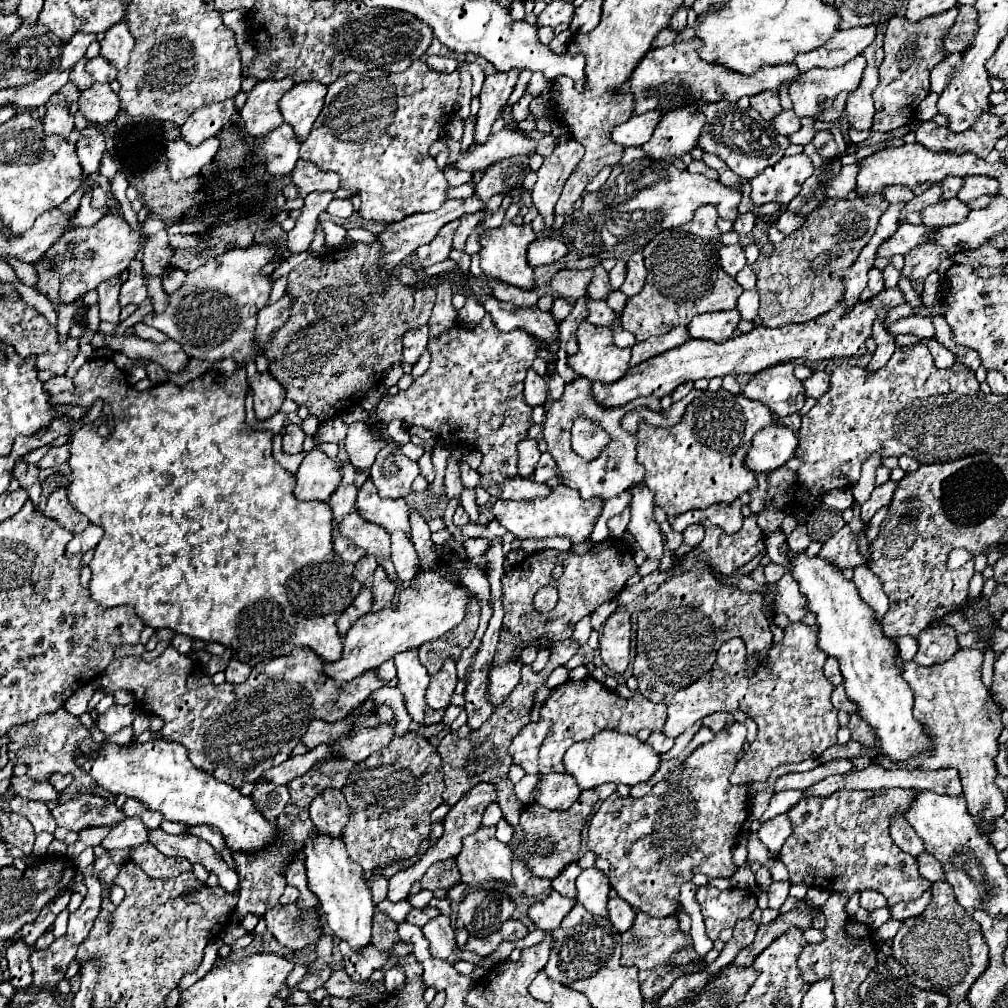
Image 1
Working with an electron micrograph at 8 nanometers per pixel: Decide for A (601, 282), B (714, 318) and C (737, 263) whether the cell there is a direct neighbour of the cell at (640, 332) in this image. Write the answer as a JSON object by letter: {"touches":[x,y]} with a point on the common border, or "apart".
{"A":"apart","B":{"touches":[709,312]},"C":{"touches":[720,263]}}

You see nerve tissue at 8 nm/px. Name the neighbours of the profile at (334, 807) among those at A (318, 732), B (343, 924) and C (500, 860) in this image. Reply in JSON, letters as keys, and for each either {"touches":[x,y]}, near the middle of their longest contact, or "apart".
{"A":"apart","B":{"touches":[328,835]},"C":"apart"}

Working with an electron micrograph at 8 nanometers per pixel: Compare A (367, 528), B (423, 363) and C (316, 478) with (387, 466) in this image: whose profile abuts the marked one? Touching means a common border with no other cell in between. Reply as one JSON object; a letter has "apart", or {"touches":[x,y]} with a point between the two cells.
{"A":"apart","B":"apart","C":"apart"}

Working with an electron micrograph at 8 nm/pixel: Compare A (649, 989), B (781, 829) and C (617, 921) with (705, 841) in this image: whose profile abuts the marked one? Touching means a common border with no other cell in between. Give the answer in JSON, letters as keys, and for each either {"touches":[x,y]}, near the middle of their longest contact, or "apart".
{"A":{"touches":[654,915]},"B":"apart","C":{"touches":[628,902]}}

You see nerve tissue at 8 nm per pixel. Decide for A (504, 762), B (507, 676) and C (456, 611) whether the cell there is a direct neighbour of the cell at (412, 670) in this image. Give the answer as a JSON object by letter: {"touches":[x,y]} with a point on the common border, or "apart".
{"A":"apart","B":"apart","C":{"touches":[404,651]}}

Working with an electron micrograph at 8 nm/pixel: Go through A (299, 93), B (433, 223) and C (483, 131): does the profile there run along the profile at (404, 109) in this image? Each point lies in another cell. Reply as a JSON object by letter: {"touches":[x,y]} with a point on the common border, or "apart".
{"A":{"touches":[318,115]},"B":{"touches":[419,213]},"C":"apart"}

